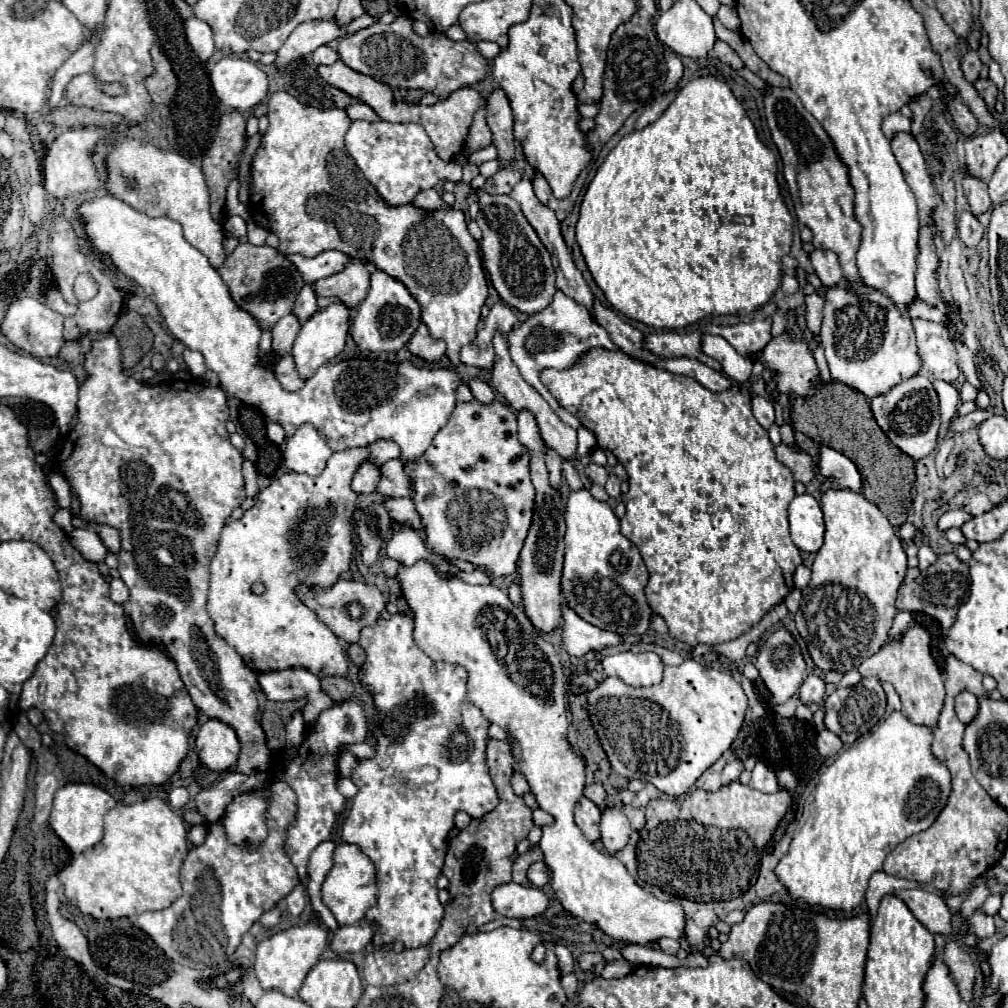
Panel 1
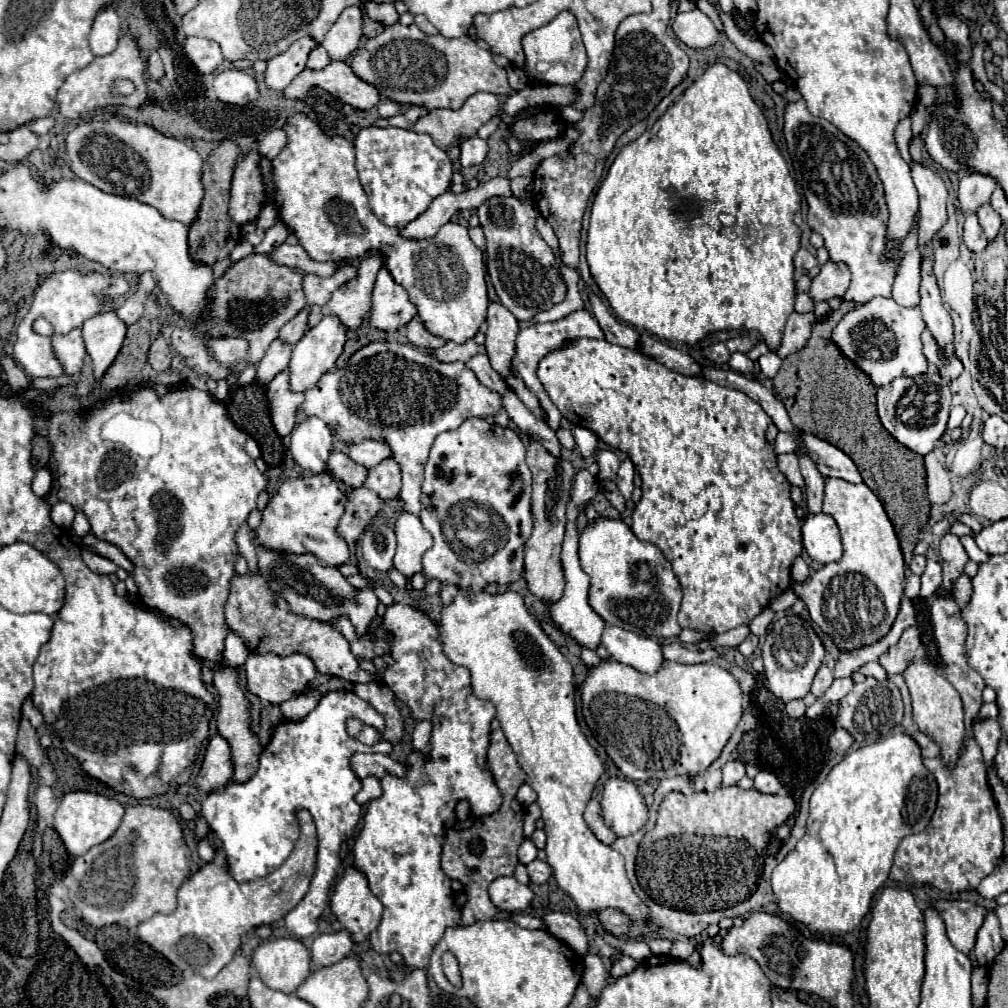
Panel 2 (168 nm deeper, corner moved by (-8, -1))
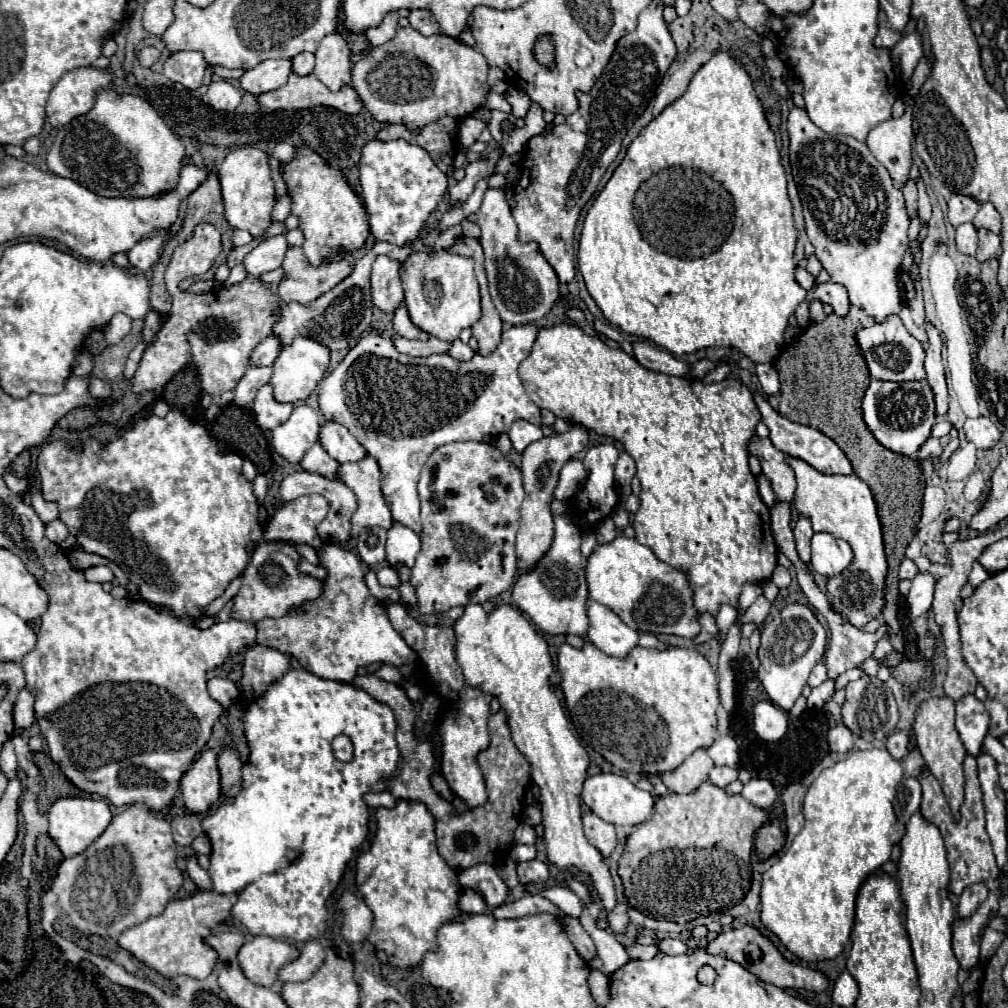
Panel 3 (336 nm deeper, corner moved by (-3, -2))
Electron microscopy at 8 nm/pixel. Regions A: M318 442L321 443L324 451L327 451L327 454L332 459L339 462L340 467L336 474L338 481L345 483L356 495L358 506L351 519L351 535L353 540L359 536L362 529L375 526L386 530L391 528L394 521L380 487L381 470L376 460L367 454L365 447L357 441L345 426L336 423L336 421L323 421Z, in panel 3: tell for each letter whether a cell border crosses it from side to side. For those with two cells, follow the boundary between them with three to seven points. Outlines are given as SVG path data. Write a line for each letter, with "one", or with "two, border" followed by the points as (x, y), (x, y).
A: two, border (368, 454), (354, 462), (342, 462), (340, 464)

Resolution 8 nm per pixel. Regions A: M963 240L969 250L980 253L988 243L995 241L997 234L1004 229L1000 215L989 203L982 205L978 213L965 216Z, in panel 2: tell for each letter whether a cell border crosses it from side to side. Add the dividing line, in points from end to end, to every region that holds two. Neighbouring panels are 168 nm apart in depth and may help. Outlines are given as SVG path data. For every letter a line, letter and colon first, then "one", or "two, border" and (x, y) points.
A: two, border (977, 213), (978, 223), (982, 228), (983, 236), (989, 242)

